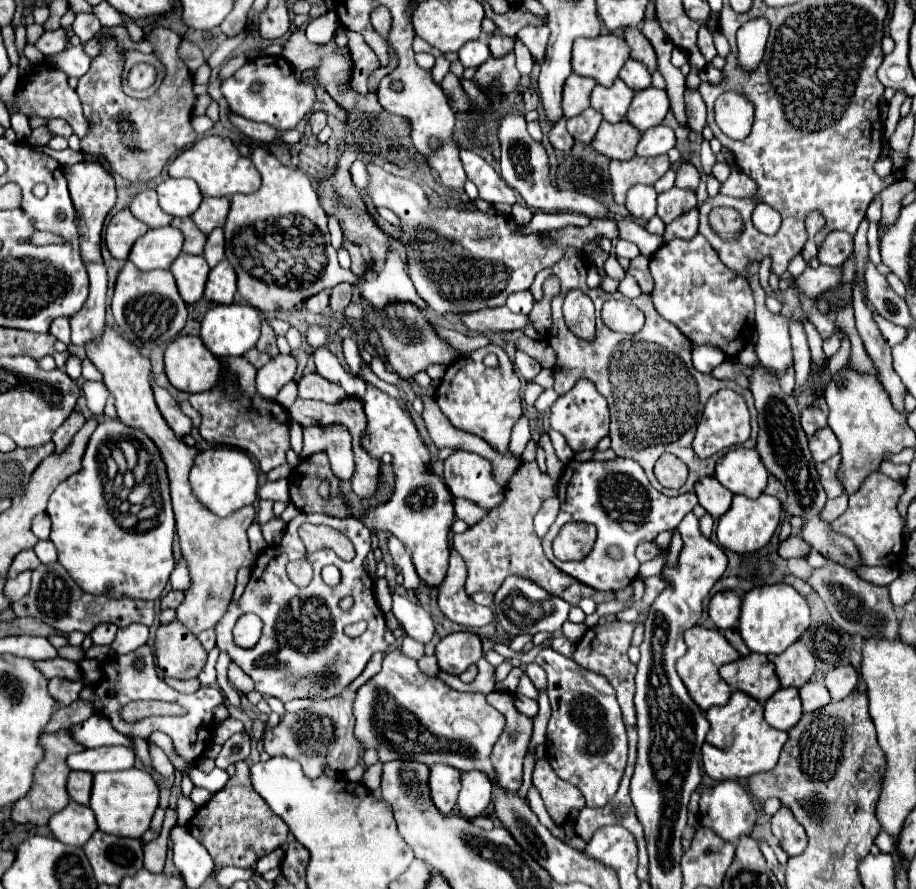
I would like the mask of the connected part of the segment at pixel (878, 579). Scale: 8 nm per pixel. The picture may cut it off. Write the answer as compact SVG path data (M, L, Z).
M862 566L855 572L862 580L880 586L889 586L900 574L899 570L885 566Z

